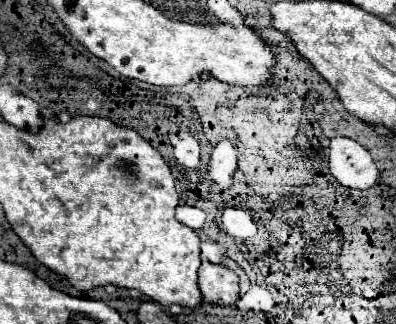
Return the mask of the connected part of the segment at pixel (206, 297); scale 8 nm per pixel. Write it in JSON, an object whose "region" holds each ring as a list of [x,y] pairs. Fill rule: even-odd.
{"region":[[[204,260],[198,270],[198,288],[204,302],[234,304],[238,298],[238,276],[224,264]]]}

